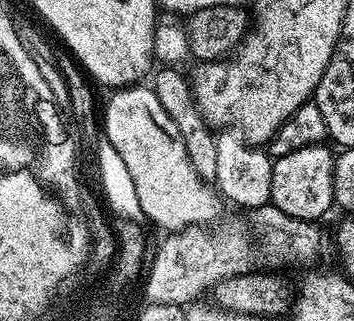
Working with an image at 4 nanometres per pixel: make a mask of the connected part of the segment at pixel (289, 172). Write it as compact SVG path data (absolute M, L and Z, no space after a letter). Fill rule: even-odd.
M325 143L304 146L304 150L292 150L292 154L284 154L274 160L272 166L272 194L270 203L276 205L284 214L292 218L300 218L311 222L321 221L321 216L329 208L335 207L334 202L334 158L335 153L326 149Z

